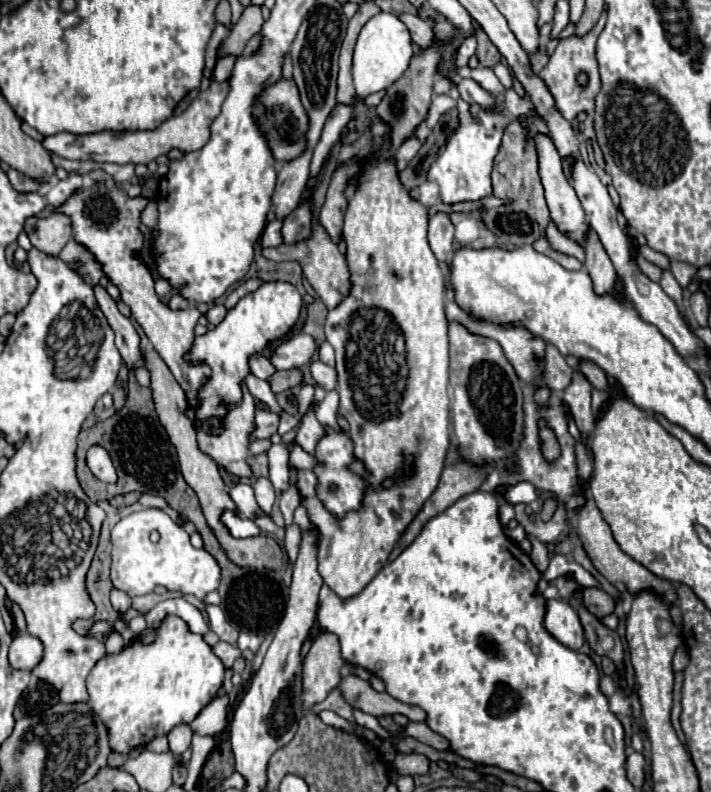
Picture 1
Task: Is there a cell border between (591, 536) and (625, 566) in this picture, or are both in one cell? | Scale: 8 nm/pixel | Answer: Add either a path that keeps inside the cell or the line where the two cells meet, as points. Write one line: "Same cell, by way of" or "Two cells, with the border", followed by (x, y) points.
Same cell, by way of (610, 545)

